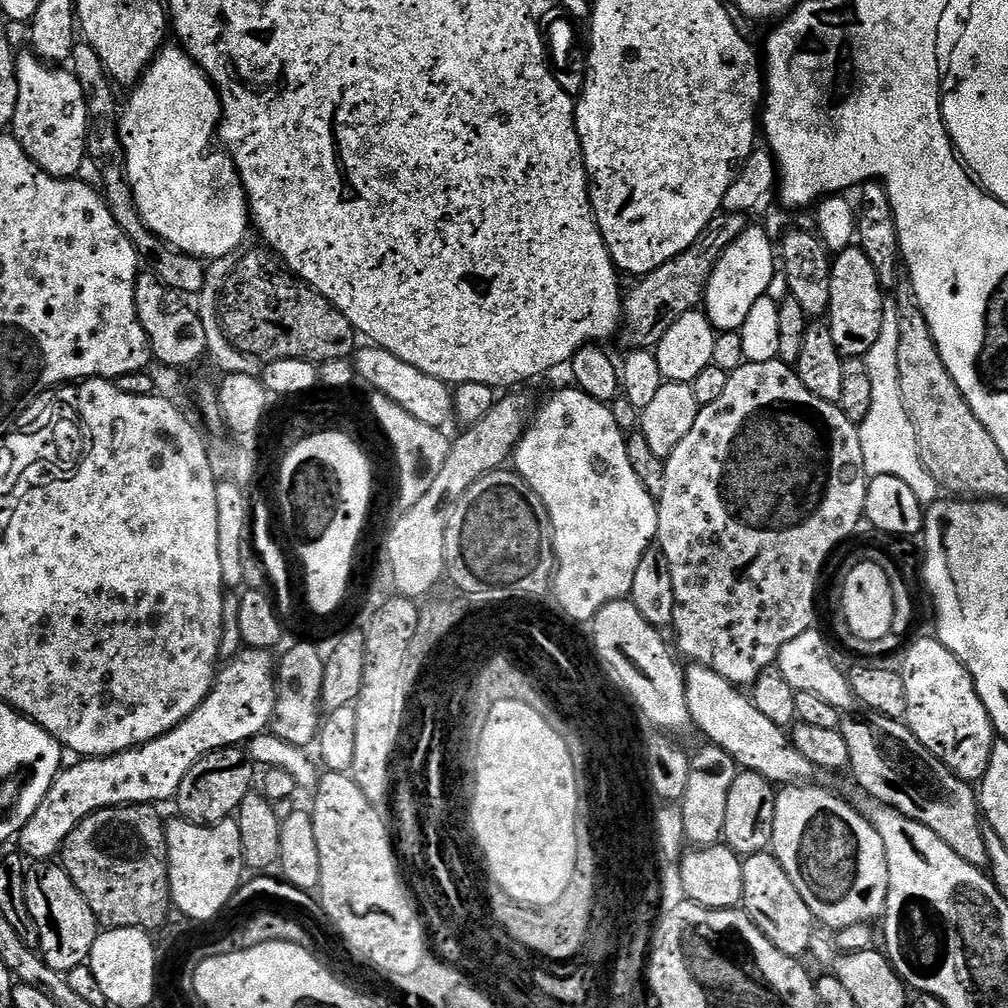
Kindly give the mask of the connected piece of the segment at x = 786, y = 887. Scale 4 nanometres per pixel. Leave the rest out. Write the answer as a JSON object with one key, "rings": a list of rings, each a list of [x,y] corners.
{"rings":[[[771,851],[755,852],[753,856],[743,857],[742,890],[743,911],[756,923],[758,930],[762,930],[762,934],[766,934],[766,938],[770,938],[770,942],[782,950],[782,954],[803,957],[809,951],[814,917],[810,906],[802,902],[802,894],[794,890],[794,882],[790,882],[786,870],[782,870]]]}

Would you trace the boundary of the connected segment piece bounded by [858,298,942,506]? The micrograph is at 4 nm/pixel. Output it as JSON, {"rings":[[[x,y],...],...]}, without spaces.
{"rings":[[[885,299],[882,332],[874,346],[870,347],[866,359],[874,398],[870,398],[870,410],[864,421],[858,425],[864,468],[869,477],[902,478],[902,482],[906,482],[910,490],[914,490],[914,498],[918,498],[921,506],[931,506],[936,503],[942,489],[930,474],[930,470],[922,466],[914,426],[906,414],[906,406],[902,406],[902,389],[898,387],[898,310],[895,299]]]}

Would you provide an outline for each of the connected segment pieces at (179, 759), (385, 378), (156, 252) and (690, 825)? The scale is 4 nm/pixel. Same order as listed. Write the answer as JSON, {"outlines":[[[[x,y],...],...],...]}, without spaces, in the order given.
{"outlines":[[[[245,647],[235,658],[227,661],[217,671],[216,679],[212,681],[212,689],[210,694],[202,702],[202,706],[198,706],[198,710],[194,710],[194,714],[190,714],[190,718],[183,720],[178,726],[174,726],[174,730],[170,730],[166,734],[162,734],[158,738],[154,738],[150,742],[146,742],[142,746],[137,748],[131,748],[125,752],[119,752],[113,756],[94,756],[91,758],[80,758],[72,764],[65,767],[59,774],[54,778],[54,782],[50,786],[50,790],[46,794],[46,798],[42,798],[42,806],[38,806],[38,810],[34,810],[34,818],[30,818],[30,822],[26,822],[26,826],[20,832],[18,837],[18,843],[20,843],[19,851],[23,853],[29,861],[32,862],[48,862],[53,859],[59,853],[60,849],[64,847],[66,838],[70,834],[70,830],[74,830],[74,826],[78,826],[82,821],[90,814],[94,814],[98,810],[103,808],[117,808],[123,804],[150,804],[153,806],[160,806],[163,800],[171,801],[175,797],[178,786],[182,782],[182,778],[186,778],[186,770],[190,770],[190,766],[194,766],[194,762],[201,760],[206,754],[210,754],[214,750],[219,748],[231,748],[233,746],[244,746],[247,745],[249,740],[255,738],[255,736],[261,735],[271,725],[272,715],[274,714],[274,706],[276,705],[276,665],[277,661],[272,660],[273,653],[266,648],[250,648]]],[[[364,347],[355,353],[355,369],[357,377],[361,381],[364,379],[373,388],[371,390],[373,393],[390,398],[395,404],[402,406],[402,410],[406,410],[406,414],[418,418],[418,422],[426,422],[426,426],[431,428],[444,430],[447,429],[448,423],[450,425],[453,423],[453,389],[449,385],[410,366],[410,362],[402,362],[402,358],[390,354],[385,348]]],[[[86,42],[77,43],[72,51],[70,71],[73,76],[78,78],[84,96],[88,100],[88,150],[86,156],[87,159],[98,165],[98,170],[102,173],[102,182],[104,183],[102,195],[108,203],[110,214],[114,214],[114,222],[118,222],[121,230],[132,239],[137,256],[147,265],[152,275],[159,278],[165,288],[173,293],[181,292],[184,296],[195,297],[204,285],[205,261],[169,248],[163,240],[159,240],[146,227],[136,209],[136,203],[132,197],[134,188],[124,173],[124,147],[120,141],[118,104],[116,108],[115,102],[112,101],[114,84],[107,70],[102,66],[102,58],[98,58],[98,54],[94,54],[94,50]]],[[[715,746],[703,747],[691,753],[690,779],[686,781],[686,794],[678,803],[685,826],[685,841],[692,846],[716,846],[724,834],[726,802],[730,798],[730,786],[734,786],[738,765],[726,750]]]]}

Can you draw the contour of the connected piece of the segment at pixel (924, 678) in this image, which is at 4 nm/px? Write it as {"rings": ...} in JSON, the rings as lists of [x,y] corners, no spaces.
{"rings":[[[931,635],[916,640],[904,656],[904,665],[899,665],[900,677],[906,682],[906,723],[914,738],[934,758],[938,758],[958,778],[969,782],[979,782],[992,757],[994,729],[982,698],[978,698],[971,674],[958,662],[958,658],[939,638]]]}

